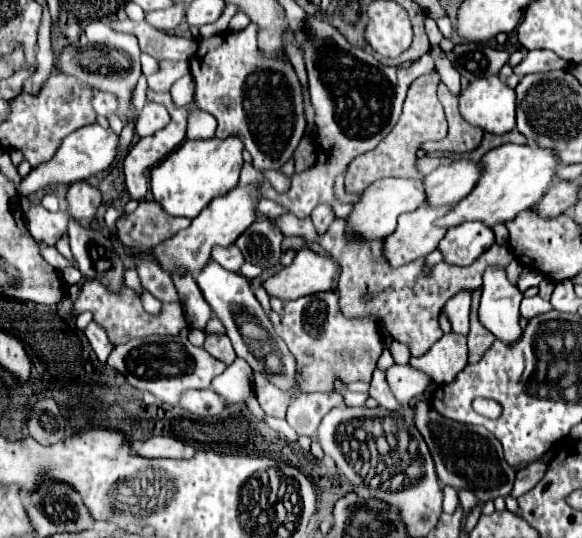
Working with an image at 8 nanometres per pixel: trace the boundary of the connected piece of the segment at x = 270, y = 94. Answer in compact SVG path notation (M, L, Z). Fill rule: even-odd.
M250 23L244 31L222 33L204 39L190 59L196 83L194 107L212 113L218 121L216 137L238 135L252 155L254 167L282 167L298 147L306 119L302 87L290 61L266 59L258 53L258 29Z

